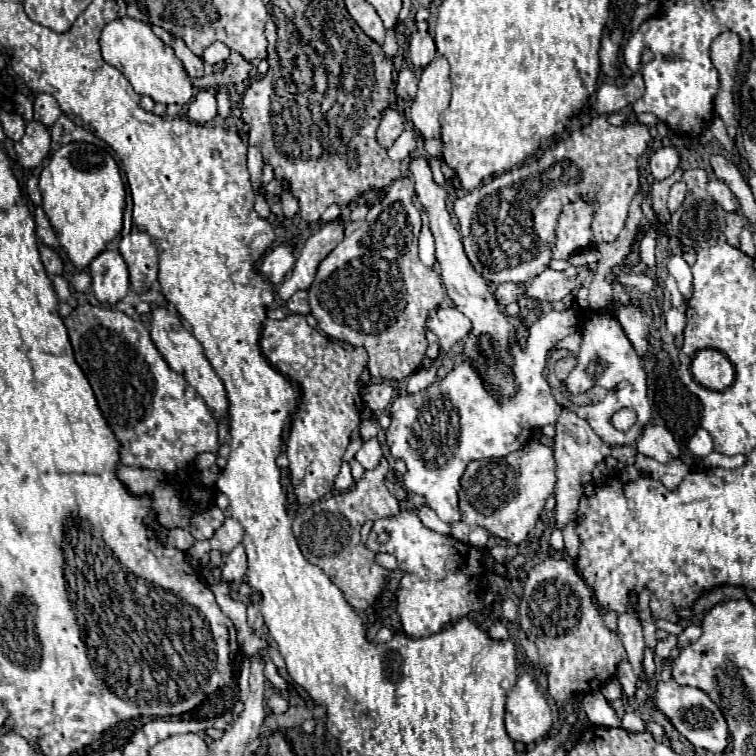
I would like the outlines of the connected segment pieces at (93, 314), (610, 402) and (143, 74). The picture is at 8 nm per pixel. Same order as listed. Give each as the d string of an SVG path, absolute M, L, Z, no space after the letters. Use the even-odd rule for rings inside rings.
M90 304L74 308L72 314L64 318L64 324L76 362L94 390L108 428L122 446L120 462L124 466L174 476L174 482L182 486L182 500L190 514L212 508L216 490L202 486L194 474L192 462L198 454L218 450L214 414L186 378L164 362L150 340L148 328L142 322L128 318L124 312ZM178 474L182 474L184 480L180 480Z
M582 312L584 316L588 316L580 328L580 336L582 336L582 344L580 344L580 350L576 354L576 366L572 368L572 372L568 374L566 378L566 388L572 392L572 394L578 394L578 392L586 392L590 390L592 386L602 386L608 390L606 398L600 400L598 404L592 404L592 406L584 406L584 408L578 408L578 406L572 406L564 394L562 394L562 388L560 388L560 382L554 378L554 364L564 358L564 356L570 356L568 350L556 350L552 352L552 356L548 358L548 384L552 388L552 394L556 398L556 402L568 410L572 410L574 414L578 414L580 418L584 418L590 428L610 446L634 446L636 440L640 438L642 430L646 426L652 424L652 406L648 402L648 386L646 386L646 372L640 364L640 358L636 354L636 350L632 348L628 336L624 334L620 322L616 318L612 318L610 314L606 312ZM620 408L634 408L636 414L638 414L638 420L636 424L628 430L628 432L620 432L616 428L612 428L610 424L610 416L620 410Z
M116 18L108 22L100 34L102 58L118 68L132 84L140 96L150 96L154 102L162 104L186 104L190 102L194 90L186 80L182 62L174 56L174 50L166 46L146 22L134 18Z

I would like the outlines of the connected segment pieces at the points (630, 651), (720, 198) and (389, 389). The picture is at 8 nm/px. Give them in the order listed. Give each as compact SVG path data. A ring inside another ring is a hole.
M624 612L618 616L618 638L622 640L628 662L632 664L636 676L642 674L642 652L644 652L644 636L642 626L636 612Z
M710 180L708 182L708 192L712 194L712 198L726 210L726 212L738 212L738 200L732 194L732 190L720 182L720 180Z
M386 382L384 384L368 384L362 392L362 398L372 412L384 412L390 406L394 393L393 387Z

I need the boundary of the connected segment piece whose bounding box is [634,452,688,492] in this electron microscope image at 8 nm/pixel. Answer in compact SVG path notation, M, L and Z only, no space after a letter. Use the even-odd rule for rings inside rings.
M640 452L634 456L634 466L638 468L640 474L650 476L650 478L662 482L670 492L678 490L680 482L688 474L688 466L682 460L674 460L670 464L660 464L660 462L654 462L652 458L646 458Z

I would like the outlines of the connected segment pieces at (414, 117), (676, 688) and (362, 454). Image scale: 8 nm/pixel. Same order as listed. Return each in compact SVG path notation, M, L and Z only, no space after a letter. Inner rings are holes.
M436 56L420 76L418 96L410 106L410 120L424 138L440 138L440 114L450 102L450 78L448 62L444 56Z
M674 658L662 660L662 666L658 670L658 680L652 692L652 700L656 710L660 710L670 724L696 748L704 748L710 752L722 752L728 746L728 726L720 712L720 708L710 700L710 696L694 686L682 686L672 678L672 662Z
M372 438L372 440L364 442L362 448L356 452L354 458L356 458L366 470L374 470L374 468L380 464L380 460L382 460L382 448L380 448L378 440Z

